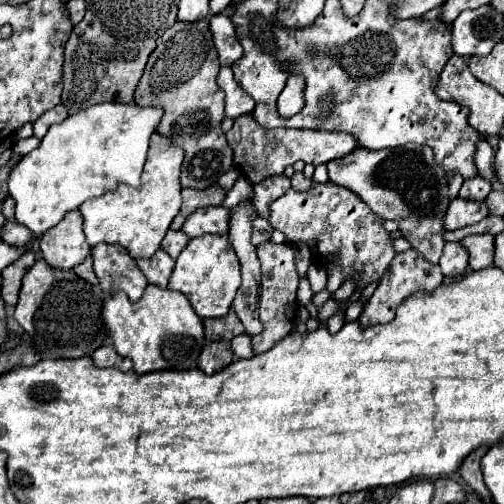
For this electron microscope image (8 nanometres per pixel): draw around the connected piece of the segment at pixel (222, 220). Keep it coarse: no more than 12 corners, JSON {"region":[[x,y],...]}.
{"region":[[199,208],[183,224],[189,238],[225,234],[229,208]]}

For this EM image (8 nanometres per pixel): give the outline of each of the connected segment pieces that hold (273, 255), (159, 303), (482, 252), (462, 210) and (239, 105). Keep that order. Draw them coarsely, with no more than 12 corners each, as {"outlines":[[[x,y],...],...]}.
{"outlines":[[[261,244],[257,354],[295,324],[295,250]],[[149,284],[103,302],[137,374],[197,368],[203,322],[181,292]],[[467,236],[461,246],[471,270],[493,264],[493,236]],[[455,198],[447,208],[447,230],[471,226],[487,216],[483,202]],[[229,66],[219,70],[225,118],[253,112],[253,98],[235,82]]]}

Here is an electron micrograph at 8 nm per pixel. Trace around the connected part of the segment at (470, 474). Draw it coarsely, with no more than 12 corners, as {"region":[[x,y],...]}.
{"region":[[479,446],[463,460],[459,474],[483,500],[491,500],[479,460],[487,450]]}

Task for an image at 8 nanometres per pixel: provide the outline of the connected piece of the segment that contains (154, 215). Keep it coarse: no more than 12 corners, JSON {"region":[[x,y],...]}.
{"region":[[151,136],[141,186],[79,212],[91,248],[151,258],[181,208],[183,150]]}

